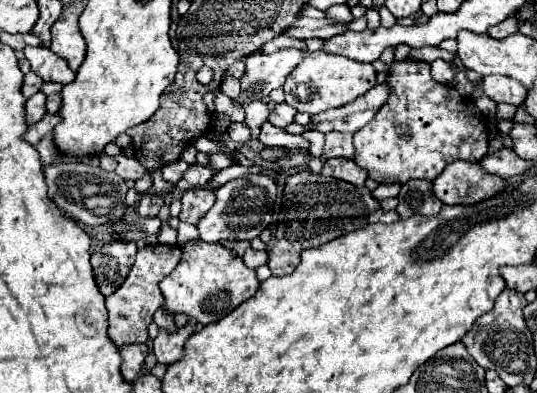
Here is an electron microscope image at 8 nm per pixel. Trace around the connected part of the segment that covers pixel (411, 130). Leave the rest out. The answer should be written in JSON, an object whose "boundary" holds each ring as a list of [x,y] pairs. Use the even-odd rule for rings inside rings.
{"boundary":[[[403,60],[393,62],[391,70],[387,72],[387,86],[389,86],[389,98],[381,106],[381,110],[375,114],[375,118],[359,128],[353,134],[353,144],[357,148],[355,162],[369,172],[373,180],[379,184],[389,182],[407,182],[413,178],[433,180],[437,174],[443,172],[443,168],[453,160],[471,160],[477,162],[485,152],[489,142],[485,144],[485,120],[481,110],[475,106],[473,98],[463,98],[453,86],[439,84],[431,78],[431,68],[427,62],[417,60]]]}

